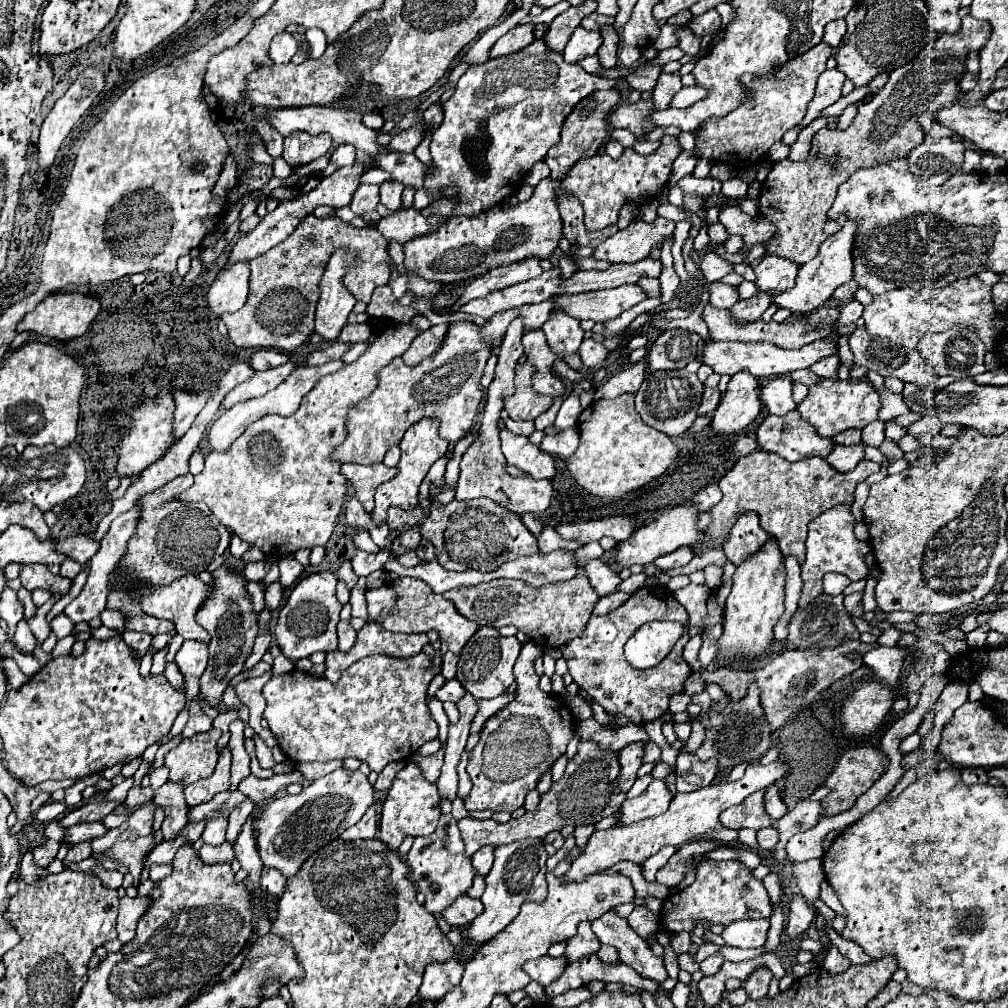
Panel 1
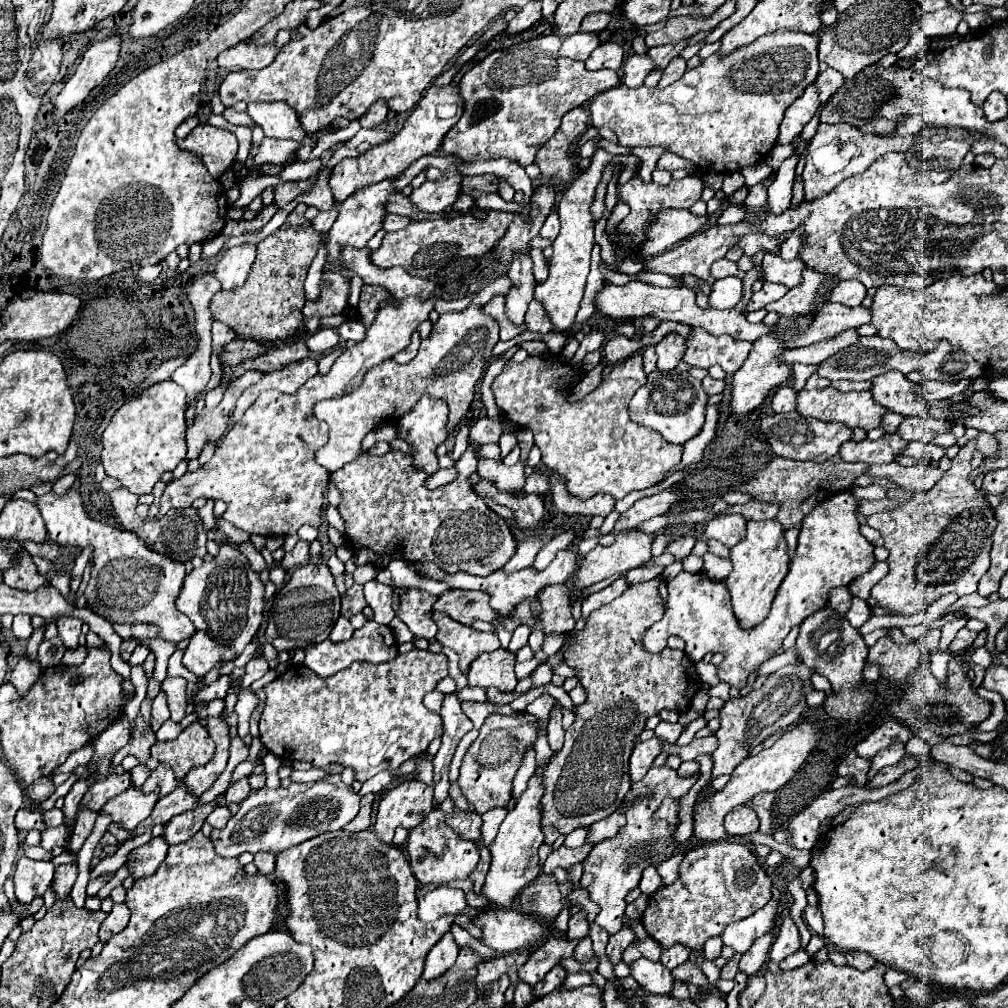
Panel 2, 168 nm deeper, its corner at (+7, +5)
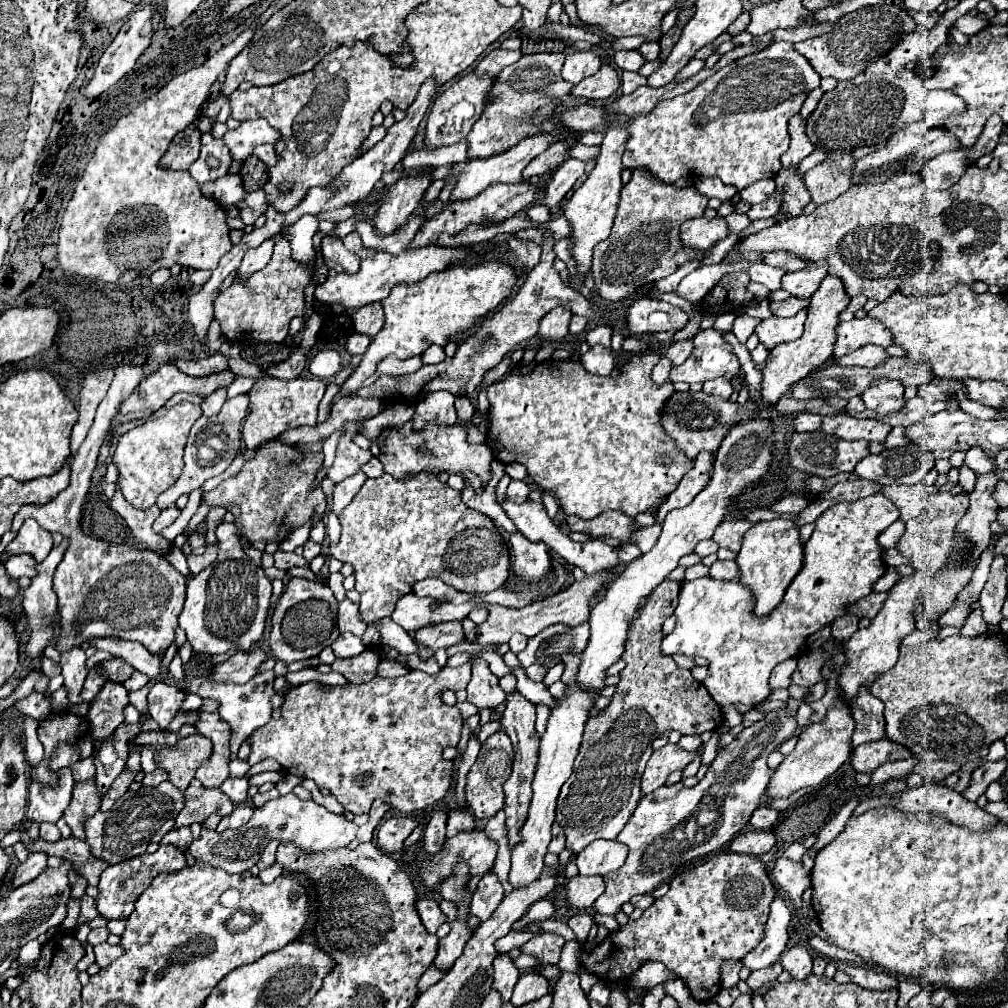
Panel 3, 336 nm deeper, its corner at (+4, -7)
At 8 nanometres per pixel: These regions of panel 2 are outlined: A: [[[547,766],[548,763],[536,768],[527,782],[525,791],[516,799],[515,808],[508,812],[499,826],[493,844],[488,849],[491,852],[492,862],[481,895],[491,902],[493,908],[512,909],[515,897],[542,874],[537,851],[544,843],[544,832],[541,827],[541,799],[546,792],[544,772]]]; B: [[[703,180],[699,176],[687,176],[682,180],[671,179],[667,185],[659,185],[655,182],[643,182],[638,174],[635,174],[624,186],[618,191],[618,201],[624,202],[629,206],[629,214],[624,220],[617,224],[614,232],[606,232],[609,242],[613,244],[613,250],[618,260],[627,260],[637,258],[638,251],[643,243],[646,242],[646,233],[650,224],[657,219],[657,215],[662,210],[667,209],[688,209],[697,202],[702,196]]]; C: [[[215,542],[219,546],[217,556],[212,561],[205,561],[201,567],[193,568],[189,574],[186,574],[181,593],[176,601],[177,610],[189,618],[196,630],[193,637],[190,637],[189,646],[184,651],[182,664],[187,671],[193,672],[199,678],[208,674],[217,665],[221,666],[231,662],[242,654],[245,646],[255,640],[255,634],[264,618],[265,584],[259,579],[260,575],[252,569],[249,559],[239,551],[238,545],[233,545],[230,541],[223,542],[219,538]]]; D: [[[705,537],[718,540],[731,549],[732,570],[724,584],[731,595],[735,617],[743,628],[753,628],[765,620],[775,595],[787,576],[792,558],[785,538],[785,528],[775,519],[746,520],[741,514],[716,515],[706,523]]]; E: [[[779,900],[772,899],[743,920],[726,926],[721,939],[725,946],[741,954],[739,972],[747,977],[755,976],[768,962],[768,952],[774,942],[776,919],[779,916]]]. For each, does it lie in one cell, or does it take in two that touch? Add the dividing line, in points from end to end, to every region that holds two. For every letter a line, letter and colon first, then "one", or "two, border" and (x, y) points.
A: one
B: one
C: two, border (196, 631), (204, 631), (216, 641), (229, 645), (238, 654)
D: two, border (748, 521), (745, 524), (744, 534), (730, 548)
E: two, border (774, 931), (771, 930), (767, 934), (761, 935), (741, 955)

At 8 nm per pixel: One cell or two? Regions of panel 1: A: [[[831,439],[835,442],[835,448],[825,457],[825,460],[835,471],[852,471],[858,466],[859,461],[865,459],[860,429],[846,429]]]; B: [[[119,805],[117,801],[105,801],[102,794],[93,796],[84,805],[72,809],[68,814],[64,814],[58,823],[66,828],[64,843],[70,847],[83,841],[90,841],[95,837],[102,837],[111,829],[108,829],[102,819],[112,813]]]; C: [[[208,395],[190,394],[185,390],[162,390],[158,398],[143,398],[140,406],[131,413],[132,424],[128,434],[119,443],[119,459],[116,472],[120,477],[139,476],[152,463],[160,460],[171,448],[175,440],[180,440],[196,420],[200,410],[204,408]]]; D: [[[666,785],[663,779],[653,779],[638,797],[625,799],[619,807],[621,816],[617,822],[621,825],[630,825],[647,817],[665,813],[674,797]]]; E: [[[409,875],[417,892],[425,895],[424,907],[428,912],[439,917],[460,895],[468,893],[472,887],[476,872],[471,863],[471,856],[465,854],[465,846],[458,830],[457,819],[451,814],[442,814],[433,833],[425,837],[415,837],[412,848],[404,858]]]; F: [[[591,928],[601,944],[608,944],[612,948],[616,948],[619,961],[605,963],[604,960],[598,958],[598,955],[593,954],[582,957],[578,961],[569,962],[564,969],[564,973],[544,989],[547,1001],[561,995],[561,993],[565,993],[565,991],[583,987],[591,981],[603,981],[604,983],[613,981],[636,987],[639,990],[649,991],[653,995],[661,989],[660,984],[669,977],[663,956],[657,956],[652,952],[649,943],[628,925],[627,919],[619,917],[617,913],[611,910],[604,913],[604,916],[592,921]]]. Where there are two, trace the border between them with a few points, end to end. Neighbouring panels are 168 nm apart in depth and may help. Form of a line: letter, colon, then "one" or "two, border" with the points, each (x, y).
A: two, border (835, 442), (847, 445), (862, 444)
B: two, border (101, 821), (86, 821), (66, 828)
C: two, border (173, 391), (174, 410), (171, 427), (175, 439)
D: one
E: one
F: two, border (619, 961), (623, 961), (642, 976), (655, 980), (659, 984)

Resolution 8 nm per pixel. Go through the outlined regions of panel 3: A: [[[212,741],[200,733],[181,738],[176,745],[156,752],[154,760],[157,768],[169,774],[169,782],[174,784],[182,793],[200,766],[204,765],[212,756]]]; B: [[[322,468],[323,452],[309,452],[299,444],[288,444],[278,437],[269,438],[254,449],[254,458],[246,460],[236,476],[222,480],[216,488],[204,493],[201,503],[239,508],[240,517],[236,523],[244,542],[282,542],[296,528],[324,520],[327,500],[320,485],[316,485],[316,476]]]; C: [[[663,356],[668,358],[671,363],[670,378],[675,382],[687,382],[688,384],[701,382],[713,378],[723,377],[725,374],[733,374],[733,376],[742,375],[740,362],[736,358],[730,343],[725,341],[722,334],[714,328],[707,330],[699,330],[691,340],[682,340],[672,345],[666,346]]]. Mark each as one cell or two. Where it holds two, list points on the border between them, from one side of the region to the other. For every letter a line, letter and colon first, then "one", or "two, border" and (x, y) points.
A: one
B: one
C: two, border (691, 340), (691, 352), (684, 361), (671, 367)

